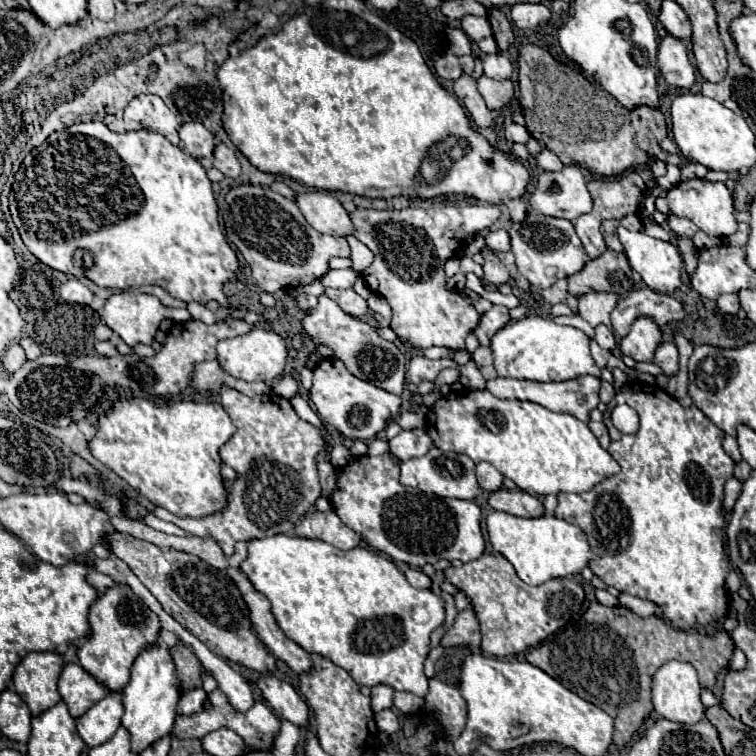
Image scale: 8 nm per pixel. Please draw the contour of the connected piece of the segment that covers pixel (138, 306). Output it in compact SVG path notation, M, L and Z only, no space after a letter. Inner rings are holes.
M118 292L114 296L110 296L104 304L102 310L102 320L108 324L108 328L112 328L130 348L134 348L136 344L146 344L152 346L154 342L154 334L160 328L162 320L171 319L175 323L184 323L190 320L190 314L187 309L166 308L160 304L160 300L156 296L150 294L140 294L140 292Z

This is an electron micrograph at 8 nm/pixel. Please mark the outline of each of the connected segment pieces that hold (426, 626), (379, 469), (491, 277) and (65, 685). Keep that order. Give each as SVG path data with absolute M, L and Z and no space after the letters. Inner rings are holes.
M276 534L248 542L248 558L240 564L254 588L272 602L272 614L282 632L300 644L306 652L322 654L344 668L358 686L386 684L394 690L406 690L420 698L428 694L424 660L430 652L430 634L444 622L444 602L430 590L418 590L408 584L404 574L390 558L368 550L340 550L322 540Z
M390 454L382 456L362 456L350 462L344 470L338 470L338 490L332 496L332 506L336 514L346 522L354 532L358 532L368 546L388 554L392 560L406 562L410 566L422 568L424 564L436 564L438 560L462 560L470 562L482 556L484 538L480 530L480 508L474 500L458 498L438 498L428 494L412 494L406 486L398 482L400 470Z
M484 248L482 250L482 256L484 256L484 274L486 274L486 280L492 282L492 284L504 284L508 282L510 274L506 270L506 266L500 262L500 258L490 250L490 248Z
M76 662L76 664L64 666L64 670L60 674L60 682L58 682L58 692L60 692L62 700L68 704L70 714L74 714L74 718L78 718L92 704L96 704L100 698L104 698L108 694L108 688Z

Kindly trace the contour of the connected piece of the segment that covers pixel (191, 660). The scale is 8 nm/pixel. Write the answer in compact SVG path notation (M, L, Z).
M178 642L172 648L172 656L174 656L174 664L178 670L178 678L180 678L180 688L182 686L200 686L200 672L202 666L196 660L196 656L192 654L192 650L188 646L184 646L182 642Z

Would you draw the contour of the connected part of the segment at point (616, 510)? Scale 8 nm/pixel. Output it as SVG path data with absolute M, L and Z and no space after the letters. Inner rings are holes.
M642 382L616 394L604 412L604 424L608 426L612 438L608 452L622 470L594 486L590 492L558 494L556 516L580 526L586 532L588 544L598 556L596 560L588 562L588 566L608 586L614 586L618 592L628 592L654 602L662 610L664 618L668 618L670 624L680 630L698 630L714 624L730 610L724 584L730 572L730 562L722 540L722 498L724 482L734 470L734 460L722 448L724 432L696 406L682 408L676 398L666 394L662 388L646 386ZM622 402L640 414L640 430L636 434L618 432L610 420L610 410Z

